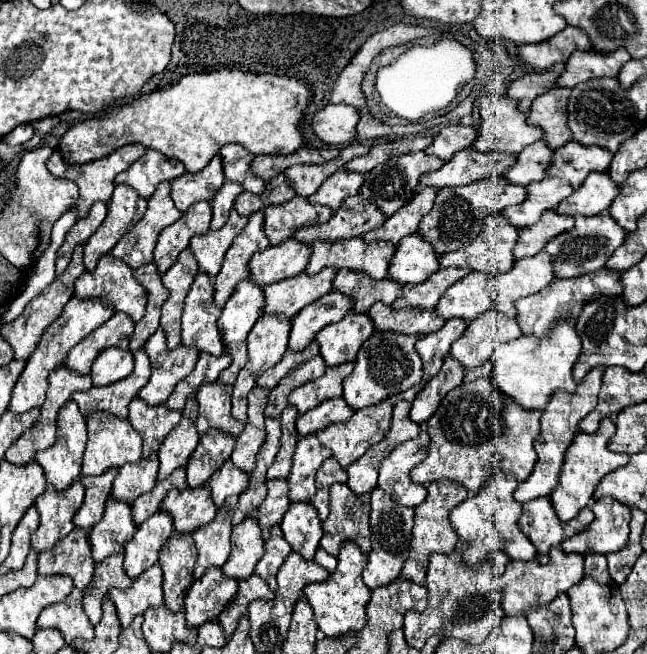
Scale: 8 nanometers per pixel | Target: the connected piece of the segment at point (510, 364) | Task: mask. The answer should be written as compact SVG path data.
M558 319L556 327L544 339L538 339L534 335L522 335L514 341L500 343L490 358L492 381L496 381L500 389L508 393L508 397L512 397L518 405L524 405L526 409L542 409L558 389L576 391L572 369L580 351L582 343L576 333L574 321Z

